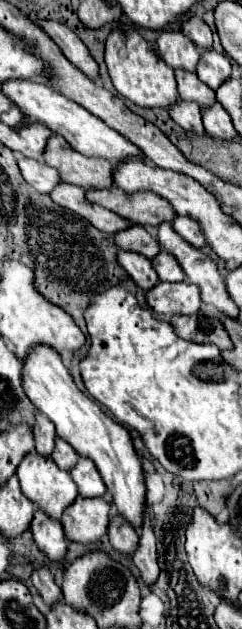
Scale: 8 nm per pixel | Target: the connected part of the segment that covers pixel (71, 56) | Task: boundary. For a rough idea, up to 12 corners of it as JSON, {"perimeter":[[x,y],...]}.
{"perimeter":[[37,20],[65,58],[93,82],[99,66],[87,46],[67,26]]}

